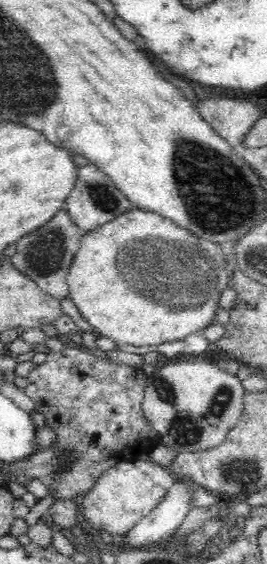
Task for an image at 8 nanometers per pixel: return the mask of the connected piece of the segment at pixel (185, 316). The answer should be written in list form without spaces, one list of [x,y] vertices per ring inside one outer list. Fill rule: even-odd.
[[[131,208],[95,230],[86,231],[71,263],[67,285],[83,319],[97,333],[117,344],[155,349],[159,344],[185,340],[215,323],[221,296],[230,286],[233,272],[240,270],[235,260],[232,248],[203,240],[160,214]]]

